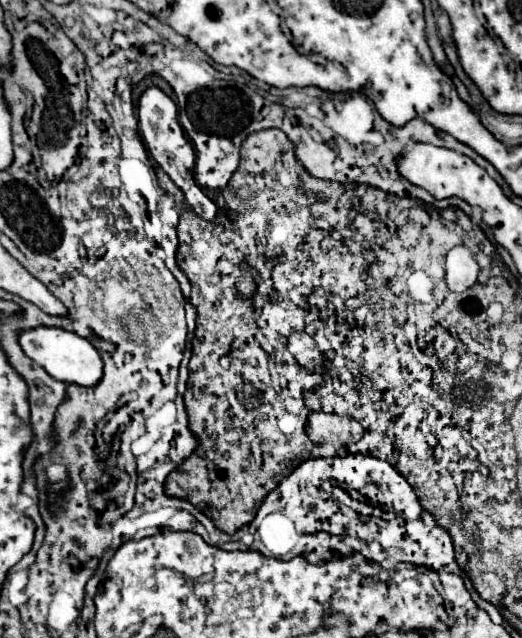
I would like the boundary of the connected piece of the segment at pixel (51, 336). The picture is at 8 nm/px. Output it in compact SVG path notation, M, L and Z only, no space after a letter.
M37 327L31 331L23 331L19 337L21 349L29 359L41 365L53 379L63 383L75 383L81 387L95 387L103 377L103 361L99 351L83 337L57 329L57 327Z

